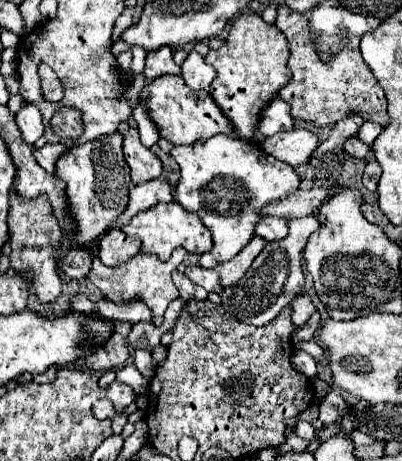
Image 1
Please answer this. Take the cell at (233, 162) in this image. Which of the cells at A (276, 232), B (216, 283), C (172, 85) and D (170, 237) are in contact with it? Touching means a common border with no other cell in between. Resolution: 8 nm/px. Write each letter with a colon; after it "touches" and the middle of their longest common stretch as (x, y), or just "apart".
A: touches (257, 223)
B: touches (229, 259)
C: touches (205, 139)
D: touches (200, 221)

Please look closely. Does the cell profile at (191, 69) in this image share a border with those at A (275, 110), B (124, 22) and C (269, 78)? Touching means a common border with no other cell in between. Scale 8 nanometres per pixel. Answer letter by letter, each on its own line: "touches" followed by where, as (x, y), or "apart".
A: apart
B: apart
C: touches (214, 69)

